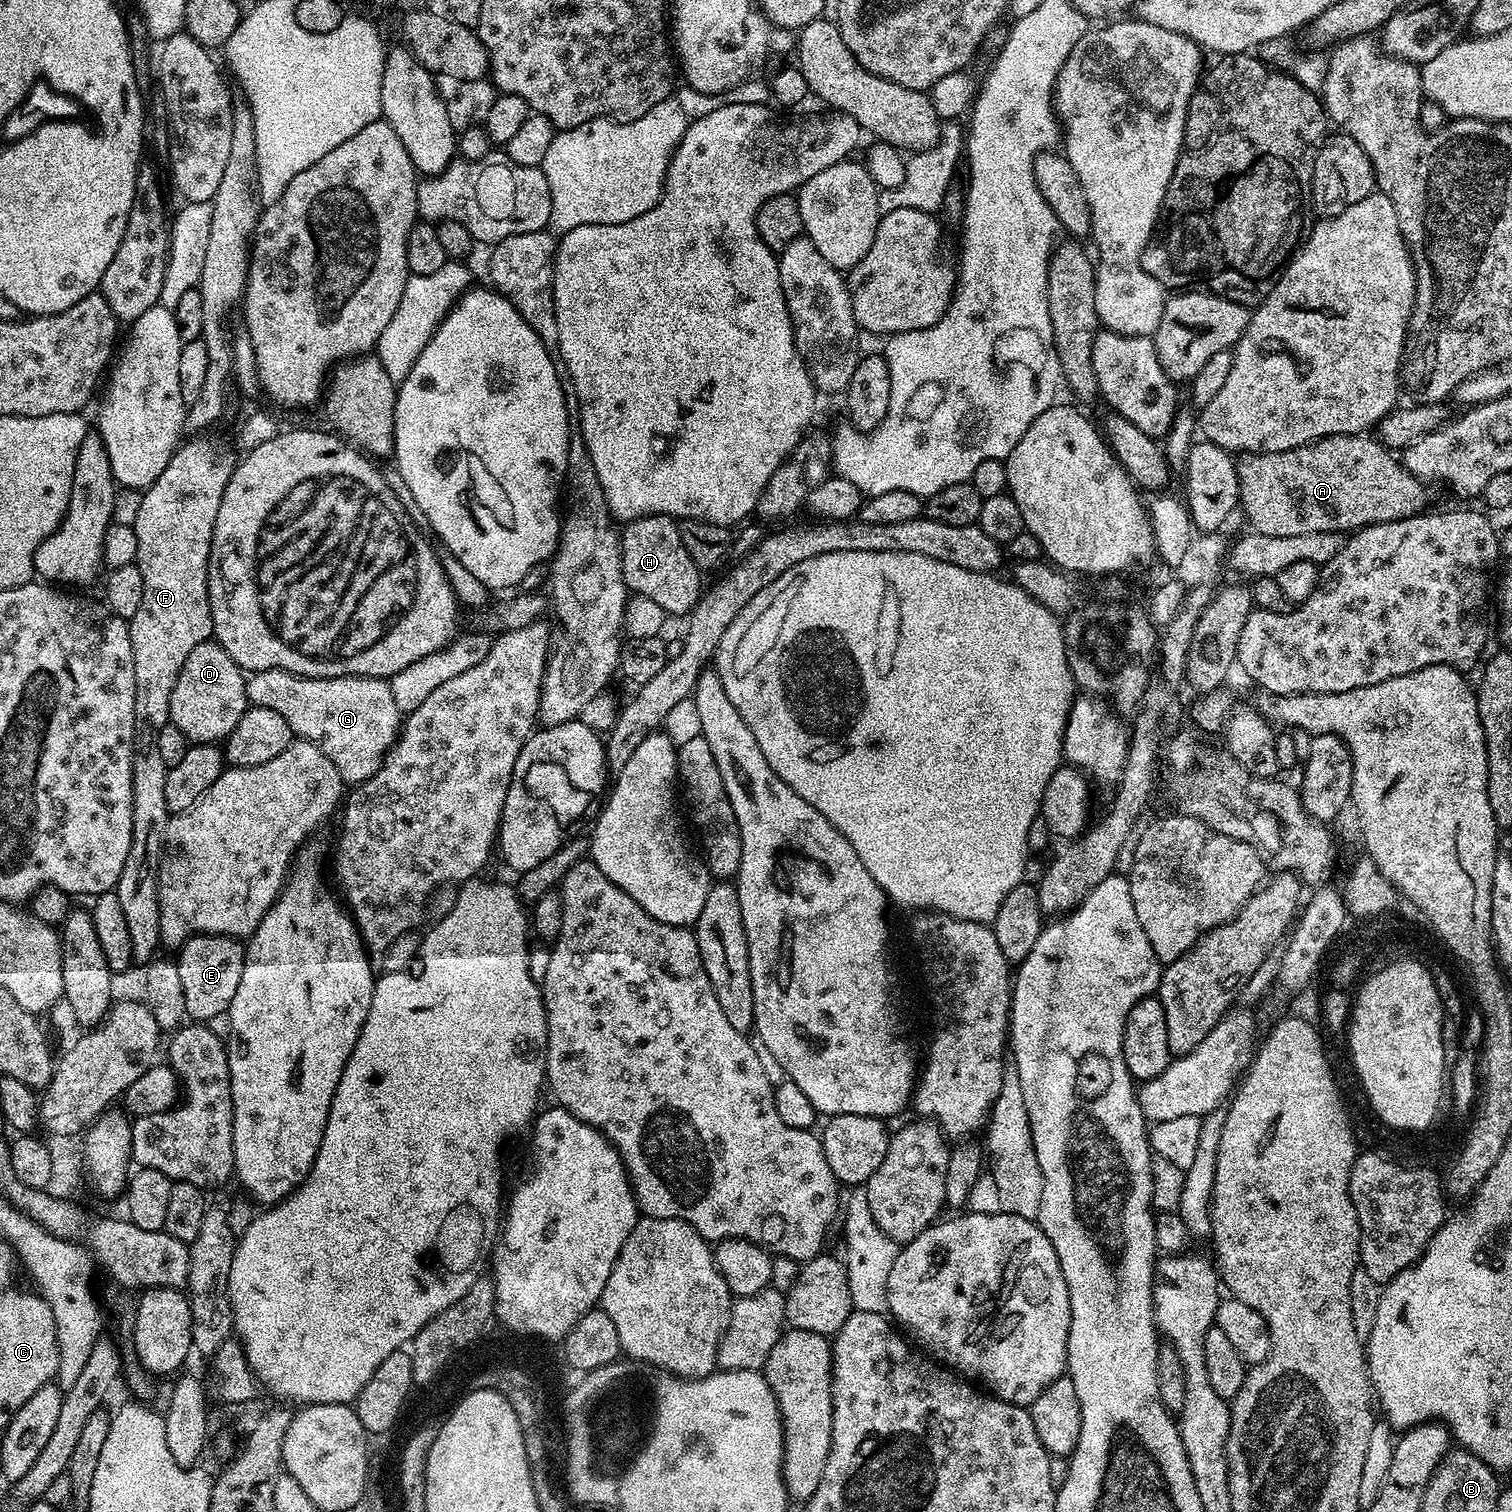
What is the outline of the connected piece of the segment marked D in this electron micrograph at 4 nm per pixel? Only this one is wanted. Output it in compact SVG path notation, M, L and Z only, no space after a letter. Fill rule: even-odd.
M209 642L194 646L190 658L186 658L186 666L178 674L178 682L174 682L174 694L170 694L170 714L168 719L192 744L214 744L228 739L228 735L238 726L238 718L250 707L248 702L248 682L246 673L240 668L222 645Z

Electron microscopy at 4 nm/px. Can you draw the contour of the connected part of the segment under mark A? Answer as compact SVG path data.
M1375 435L1327 436L1294 450L1254 452L1239 457L1236 465L1240 487L1239 507L1249 520L1251 531L1286 538L1290 534L1338 532L1351 534L1370 524L1401 520L1423 513L1429 507L1429 485L1406 467Z

